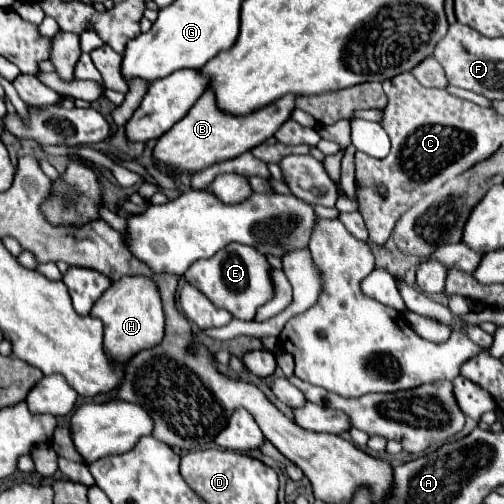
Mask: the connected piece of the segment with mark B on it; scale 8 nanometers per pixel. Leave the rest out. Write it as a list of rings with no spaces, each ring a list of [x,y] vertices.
[[[206,90],[190,108],[190,112],[158,138],[152,158],[156,164],[164,162],[174,176],[180,176],[184,172],[202,172],[216,162],[236,158],[276,134],[276,130],[290,118],[290,112],[294,110],[294,98],[296,96],[288,94],[288,98],[280,98],[264,110],[256,110],[256,114],[248,114],[244,118],[228,118],[228,114],[220,114],[220,110],[212,106],[212,94]]]

